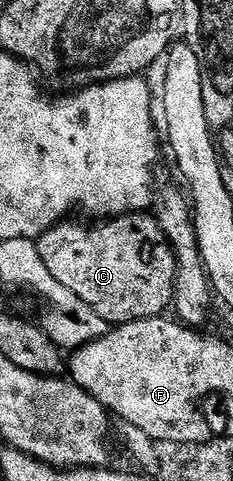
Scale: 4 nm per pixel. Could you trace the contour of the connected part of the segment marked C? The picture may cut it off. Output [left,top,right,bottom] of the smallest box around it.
[37,212,176,326]

